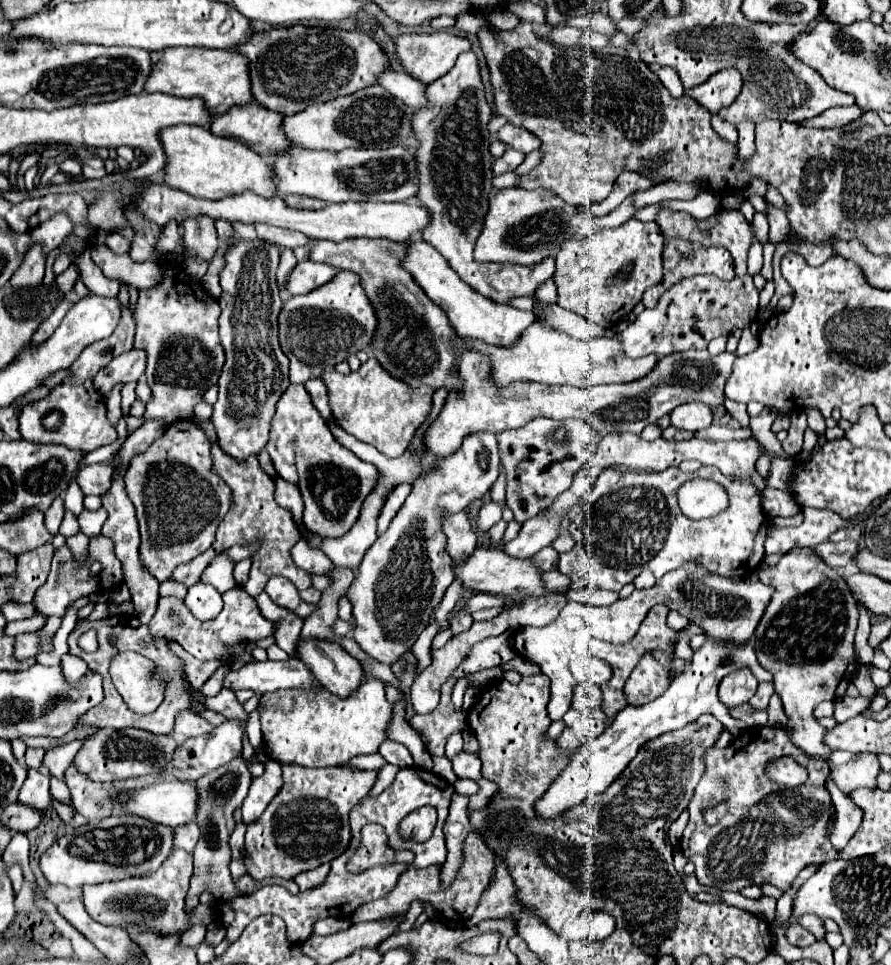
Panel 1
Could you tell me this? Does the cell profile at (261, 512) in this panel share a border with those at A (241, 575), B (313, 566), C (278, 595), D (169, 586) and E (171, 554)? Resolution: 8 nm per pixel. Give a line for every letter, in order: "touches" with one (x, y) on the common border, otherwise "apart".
A: touches (248, 572)
B: touches (292, 558)
C: touches (284, 577)
D: touches (179, 581)
E: touches (222, 481)

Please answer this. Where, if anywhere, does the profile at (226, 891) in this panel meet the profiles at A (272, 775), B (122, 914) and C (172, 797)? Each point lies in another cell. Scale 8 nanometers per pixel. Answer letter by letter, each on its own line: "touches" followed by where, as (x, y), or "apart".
A: touches (247, 792)
B: touches (189, 883)
C: touches (197, 801)

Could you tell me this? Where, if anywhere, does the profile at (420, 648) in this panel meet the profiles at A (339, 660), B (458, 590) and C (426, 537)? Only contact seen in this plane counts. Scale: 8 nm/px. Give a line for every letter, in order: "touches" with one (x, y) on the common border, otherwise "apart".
A: apart
B: touches (437, 621)
C: touches (422, 630)

